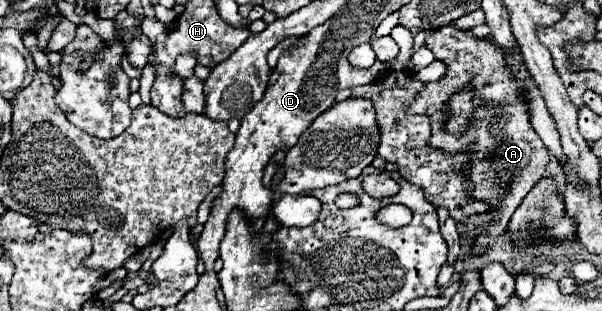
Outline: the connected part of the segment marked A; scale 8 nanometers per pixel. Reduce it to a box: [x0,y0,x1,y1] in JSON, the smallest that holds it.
[409,26,549,254]

